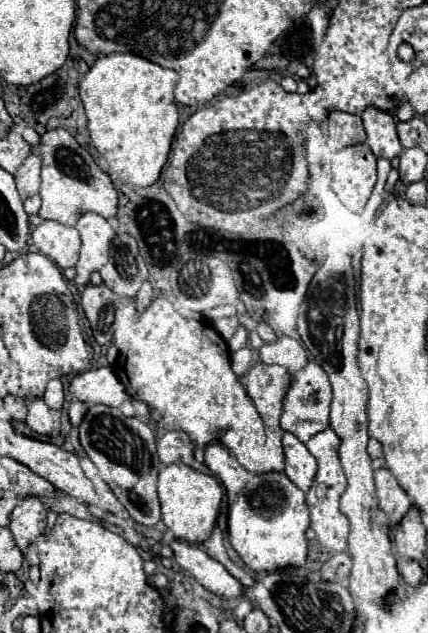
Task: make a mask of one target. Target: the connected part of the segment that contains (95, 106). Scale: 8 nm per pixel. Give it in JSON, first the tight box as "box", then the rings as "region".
{"box":[80,52,178,186],"region":[[[116,52],[116,54],[98,54],[90,70],[84,74],[80,82],[80,98],[86,108],[88,128],[92,142],[96,144],[98,152],[106,158],[112,172],[120,178],[136,184],[136,186],[150,186],[158,176],[168,158],[170,142],[174,130],[178,126],[178,108],[174,98],[174,86],[178,82],[178,72],[172,68],[164,68],[154,64],[148,58],[130,52]]]}

